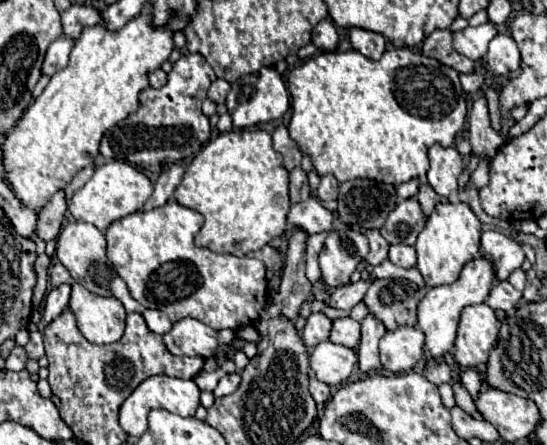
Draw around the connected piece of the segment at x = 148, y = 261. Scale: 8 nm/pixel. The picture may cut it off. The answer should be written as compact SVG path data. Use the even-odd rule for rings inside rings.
M175 198L167 200L165 206L153 208L149 212L135 212L117 222L113 222L105 234L107 238L107 256L115 264L119 276L125 280L131 296L143 304L145 308L161 310L169 316L171 322L179 322L187 316L201 320L203 324L223 330L239 330L245 326L253 326L263 308L267 306L267 278L265 278L265 262L249 256L233 256L219 254L195 244L195 234L203 226L203 216L191 208L177 204Z

